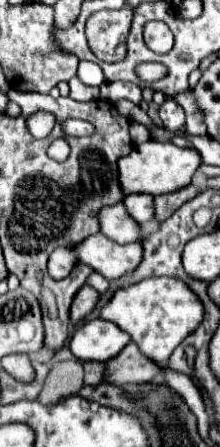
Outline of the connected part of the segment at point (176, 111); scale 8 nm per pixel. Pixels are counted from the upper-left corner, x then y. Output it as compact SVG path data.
M165 98L163 106L159 108L159 116L167 132L179 132L185 126L185 112L173 98Z

